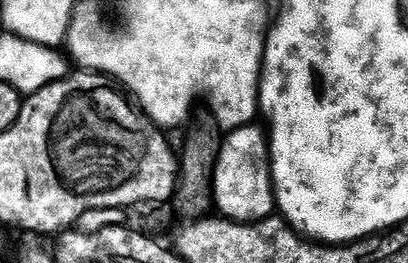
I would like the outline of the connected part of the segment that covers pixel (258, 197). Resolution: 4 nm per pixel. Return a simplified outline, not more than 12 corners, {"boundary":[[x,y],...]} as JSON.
{"boundary":[[234,128],[214,164],[215,207],[237,222],[277,211],[270,140]]}

